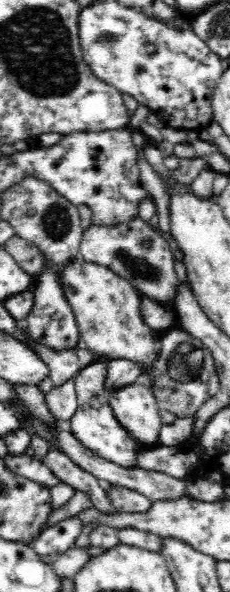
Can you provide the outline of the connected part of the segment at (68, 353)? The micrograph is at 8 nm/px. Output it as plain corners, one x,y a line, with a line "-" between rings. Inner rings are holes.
18,323
18,328
22,332
22,341
34,349
36,353
48,364
50,370
50,379
54,386
62,385
64,382
74,379
76,373
82,368
82,364
78,361
77,345
74,347
66,347
66,349
51,349
39,341
35,341
27,328
27,324

